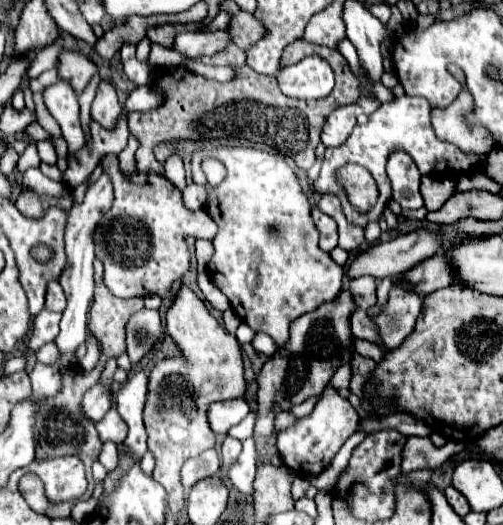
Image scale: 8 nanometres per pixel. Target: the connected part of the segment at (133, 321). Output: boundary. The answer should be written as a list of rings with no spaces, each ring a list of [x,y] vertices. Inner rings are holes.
[[[142,309],[130,317],[130,323],[126,325],[126,343],[128,343],[128,357],[132,365],[138,365],[144,355],[154,347],[158,341],[158,323],[160,315],[158,311]]]

